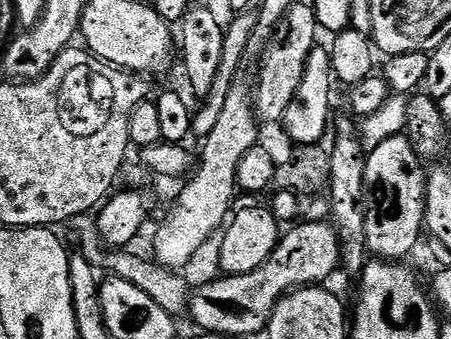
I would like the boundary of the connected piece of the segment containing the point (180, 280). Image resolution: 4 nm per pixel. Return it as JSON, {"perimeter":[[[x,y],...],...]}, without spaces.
{"perimeter":[[[82,214],[72,220],[72,227],[78,232],[78,242],[80,252],[90,263],[96,268],[109,272],[113,277],[123,278],[132,284],[136,284],[136,288],[140,288],[144,292],[148,292],[148,296],[152,296],[152,300],[156,300],[156,304],[160,304],[160,308],[164,308],[164,312],[168,312],[176,320],[181,319],[181,314],[185,315],[190,308],[190,296],[192,286],[186,283],[185,273],[179,272],[177,269],[170,269],[161,266],[154,260],[145,262],[142,258],[137,258],[134,254],[126,254],[125,249],[111,249],[107,246],[98,231],[97,221],[90,214]]]}

